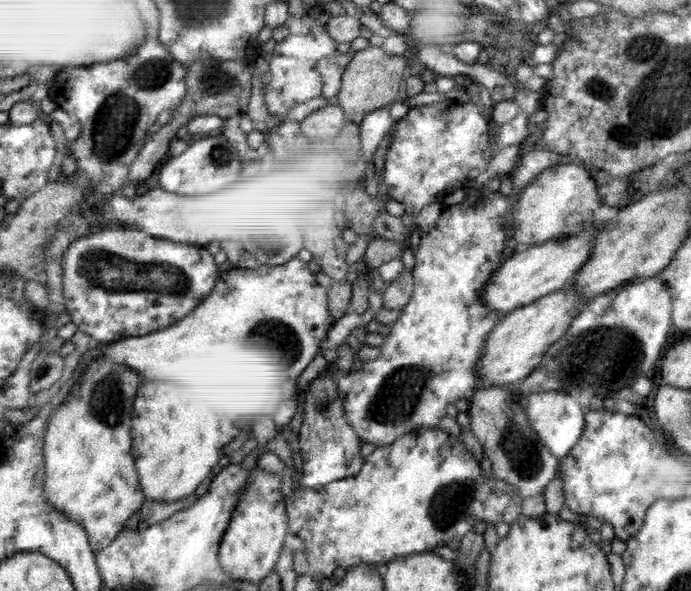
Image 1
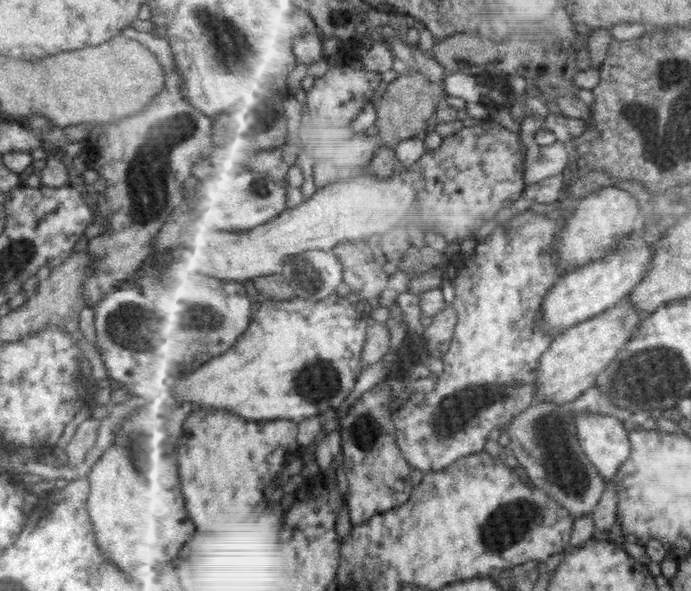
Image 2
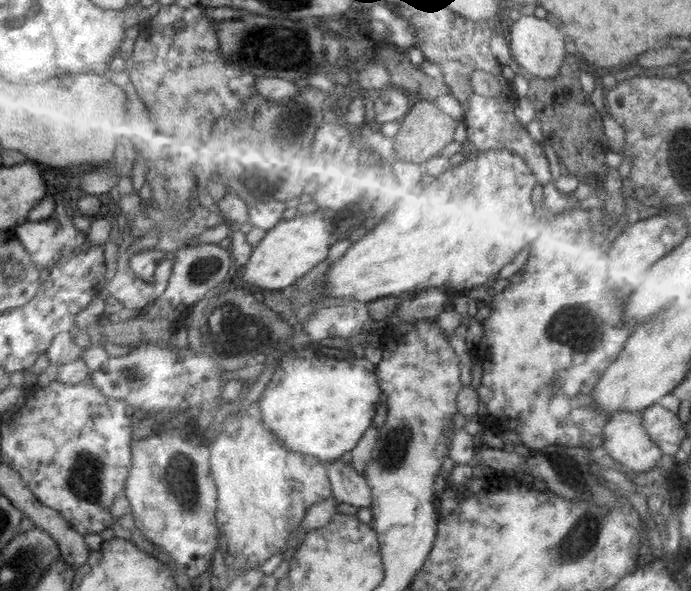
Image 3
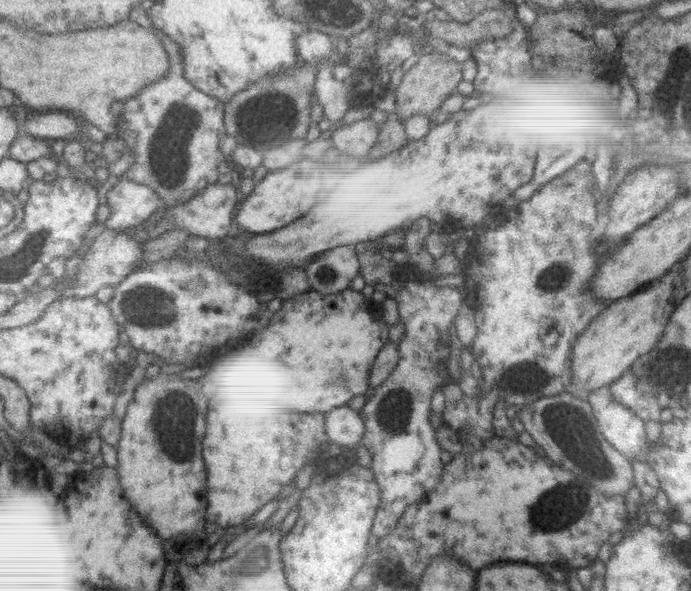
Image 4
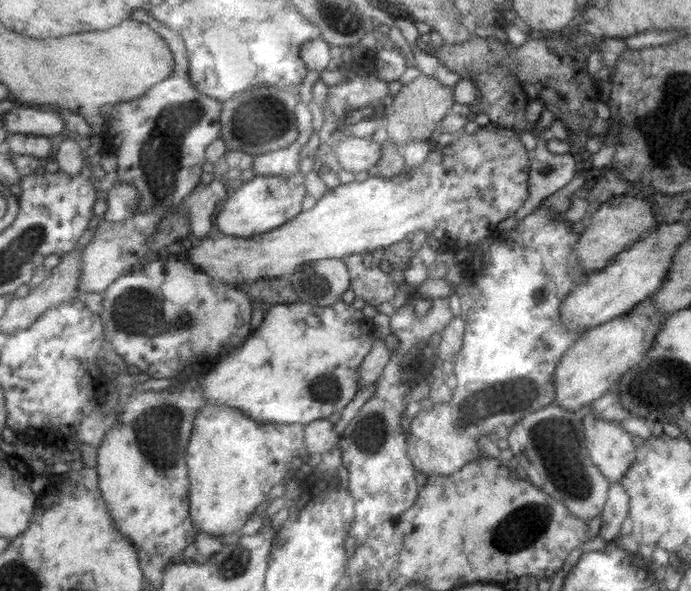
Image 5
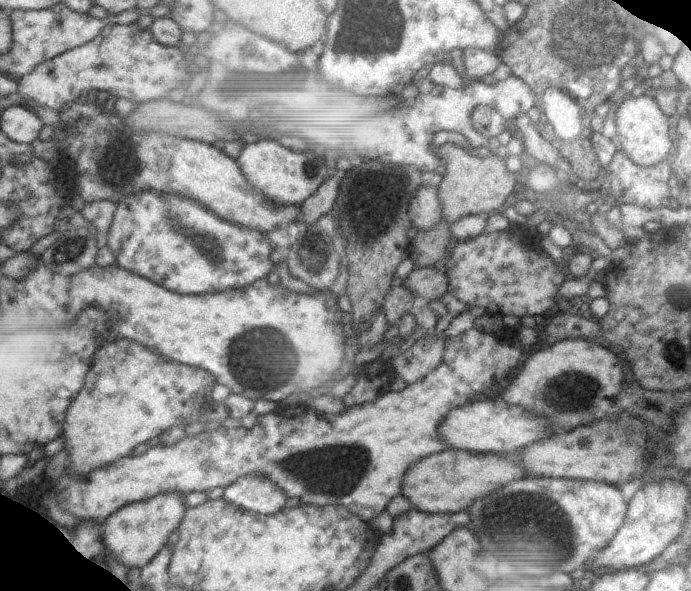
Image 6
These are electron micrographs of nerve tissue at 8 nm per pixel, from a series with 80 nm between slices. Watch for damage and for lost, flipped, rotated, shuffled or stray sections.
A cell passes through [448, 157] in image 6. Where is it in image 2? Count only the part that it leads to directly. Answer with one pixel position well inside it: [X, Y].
[410, 100]

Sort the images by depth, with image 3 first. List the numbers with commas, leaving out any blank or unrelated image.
3, 4, 5, 2, 1, 6

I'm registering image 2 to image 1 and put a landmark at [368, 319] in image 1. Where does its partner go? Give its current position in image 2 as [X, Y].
[410, 350]

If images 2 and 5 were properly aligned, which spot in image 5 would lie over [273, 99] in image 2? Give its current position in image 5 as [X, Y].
[283, 106]

